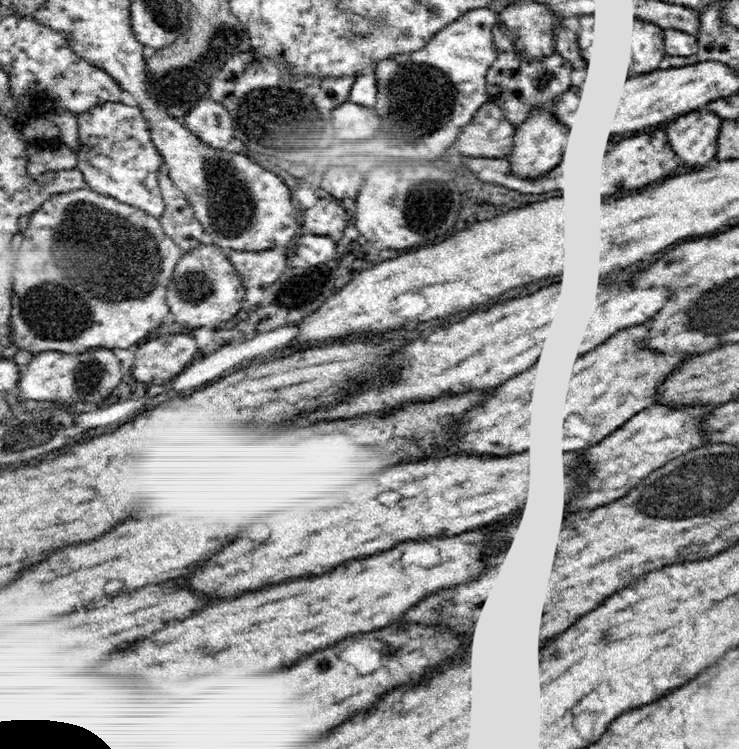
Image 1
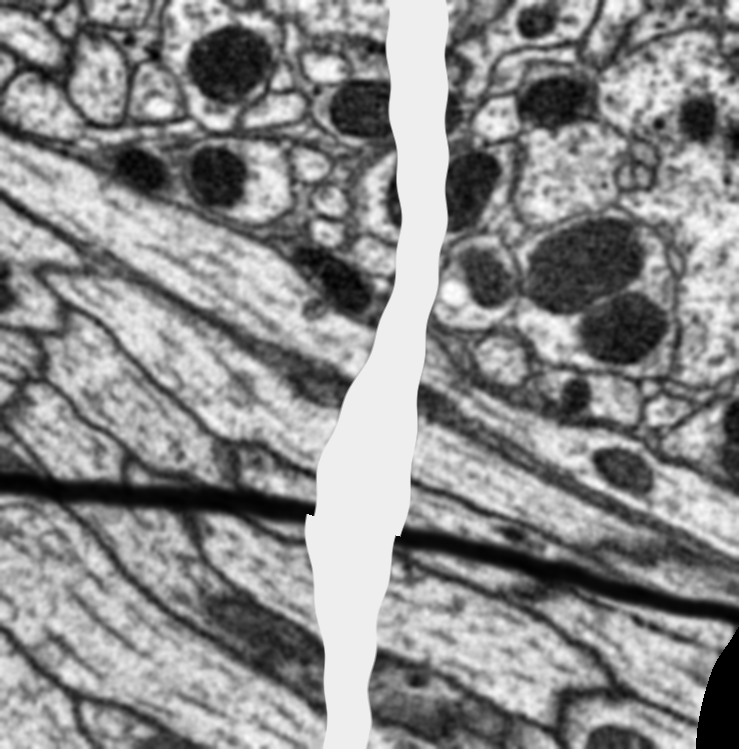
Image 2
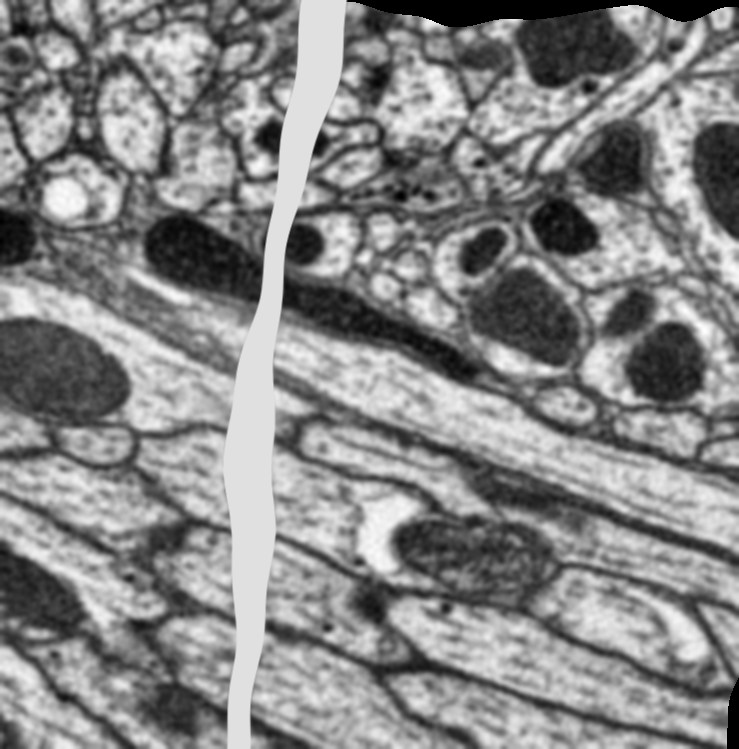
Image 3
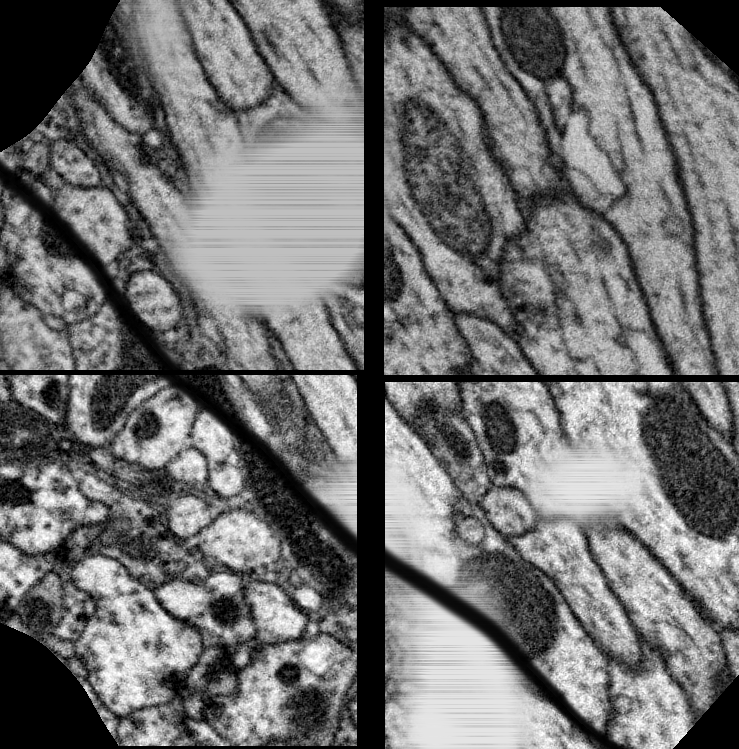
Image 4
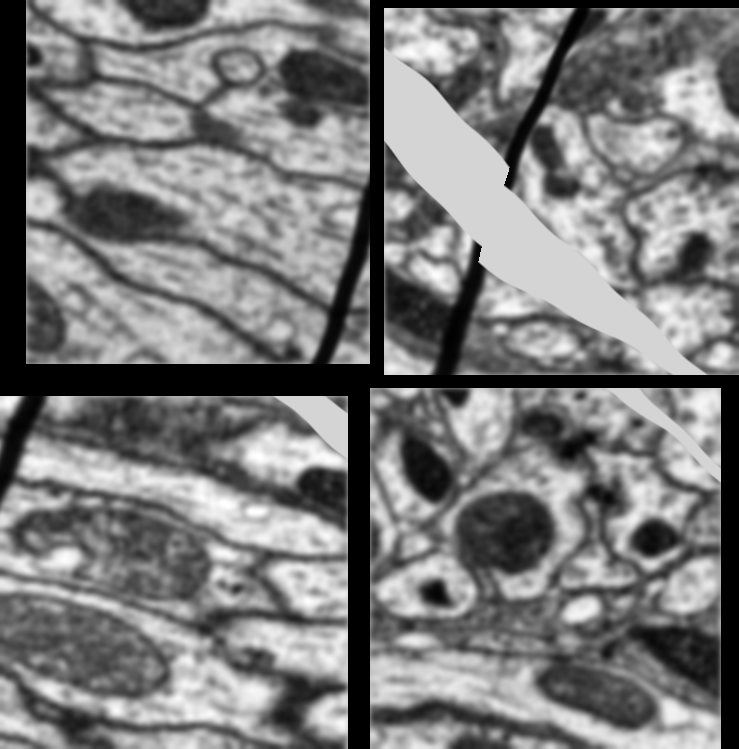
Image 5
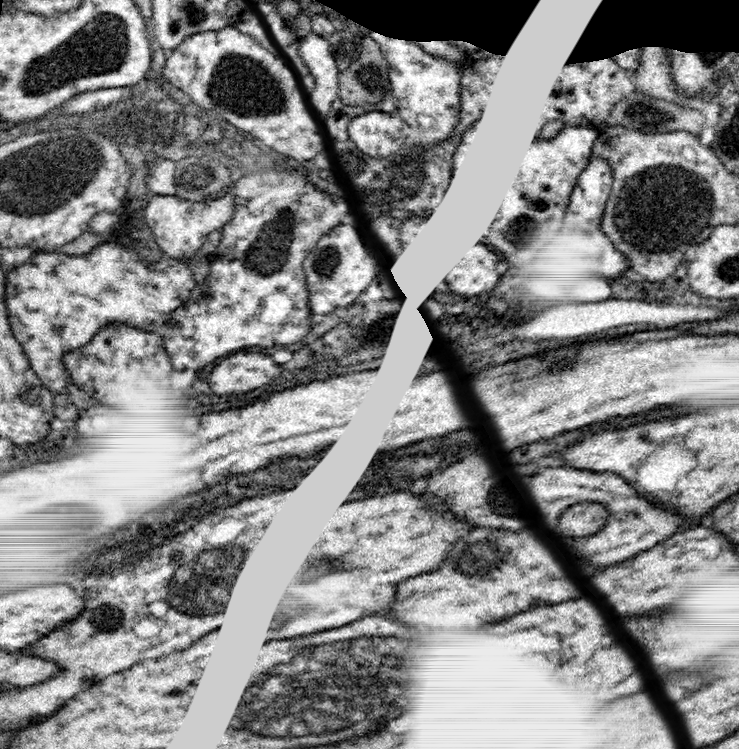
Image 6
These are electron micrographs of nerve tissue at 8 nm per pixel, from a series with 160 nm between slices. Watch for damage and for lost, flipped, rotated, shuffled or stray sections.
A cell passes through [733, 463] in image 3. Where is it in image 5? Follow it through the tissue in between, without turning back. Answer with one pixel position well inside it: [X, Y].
[722, 356]

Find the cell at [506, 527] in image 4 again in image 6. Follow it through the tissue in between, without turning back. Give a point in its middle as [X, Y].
[583, 519]

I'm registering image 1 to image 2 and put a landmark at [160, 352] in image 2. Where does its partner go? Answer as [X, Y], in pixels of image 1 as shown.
[468, 371]

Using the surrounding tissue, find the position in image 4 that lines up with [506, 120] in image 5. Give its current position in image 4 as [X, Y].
[117, 497]

